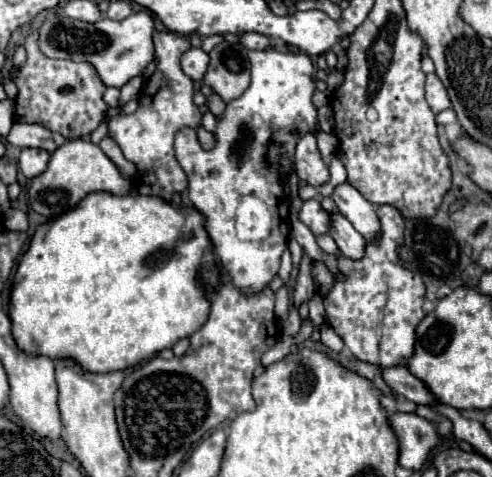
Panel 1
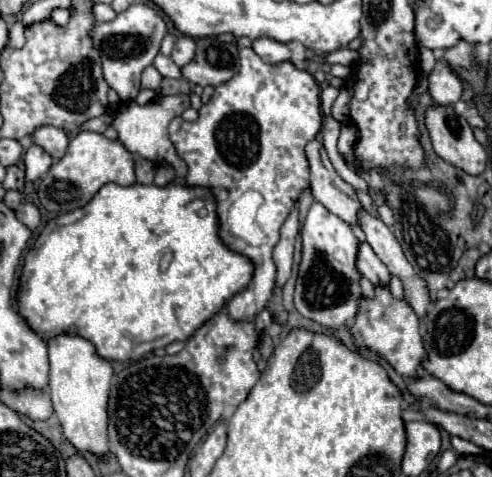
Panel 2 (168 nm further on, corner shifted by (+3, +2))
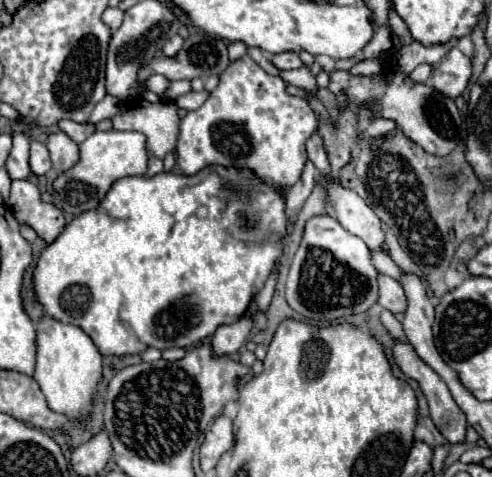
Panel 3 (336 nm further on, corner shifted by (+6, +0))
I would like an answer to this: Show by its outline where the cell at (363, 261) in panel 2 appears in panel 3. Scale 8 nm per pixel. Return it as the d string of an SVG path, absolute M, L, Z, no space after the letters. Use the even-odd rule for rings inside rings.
M380 274L378 278L380 284L380 300L378 304L386 310L390 310L392 314L400 314L408 308L408 300L404 298L404 288L400 286L400 282L392 280L386 274Z

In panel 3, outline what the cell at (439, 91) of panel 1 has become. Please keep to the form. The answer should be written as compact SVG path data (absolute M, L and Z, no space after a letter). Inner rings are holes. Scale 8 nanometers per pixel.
M452 48L448 52L448 56L434 68L432 86L438 92L442 92L444 96L456 98L468 86L470 76L472 76L470 58L466 54L462 54L458 48Z

